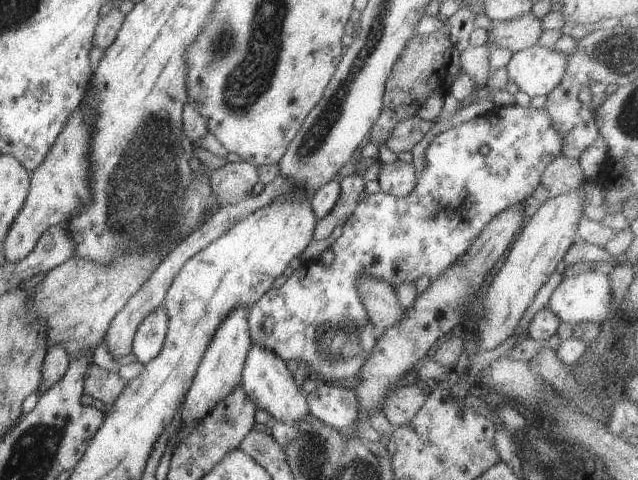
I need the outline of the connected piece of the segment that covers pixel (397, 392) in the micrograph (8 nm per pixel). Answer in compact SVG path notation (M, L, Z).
M421 384L397 387L389 395L382 407L382 412L393 427L407 425L421 409L427 394L427 388Z

